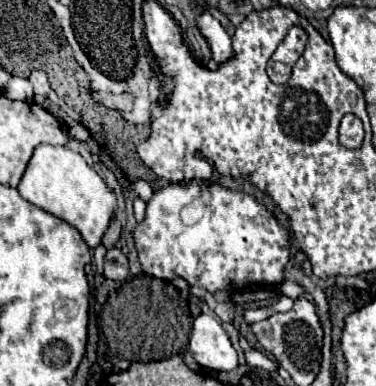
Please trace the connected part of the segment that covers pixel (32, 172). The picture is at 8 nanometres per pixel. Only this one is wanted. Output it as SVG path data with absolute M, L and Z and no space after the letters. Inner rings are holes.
M40 144L28 162L28 168L18 184L18 192L30 204L76 228L90 248L100 246L100 240L118 210L116 192L98 176L92 166L86 164L86 160L76 150L66 146Z

